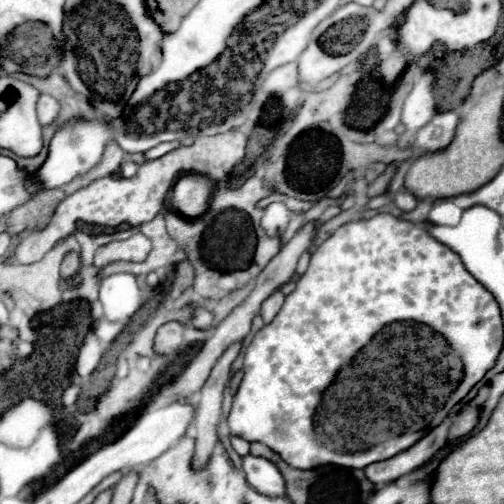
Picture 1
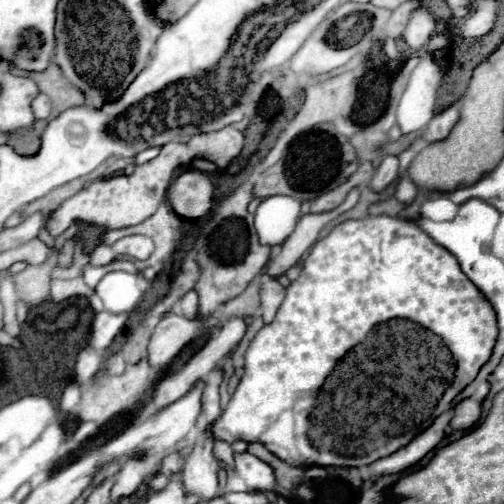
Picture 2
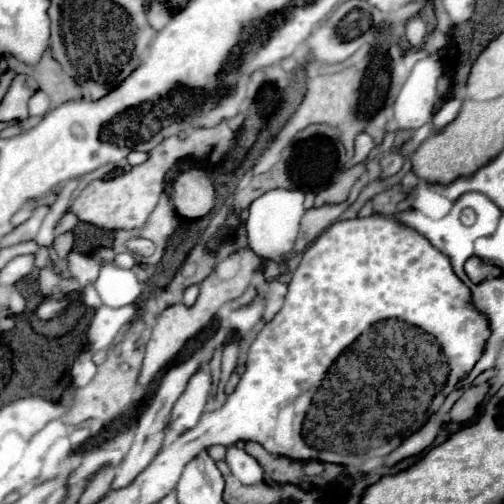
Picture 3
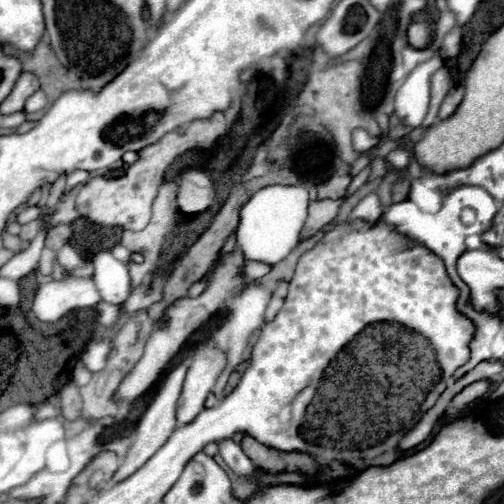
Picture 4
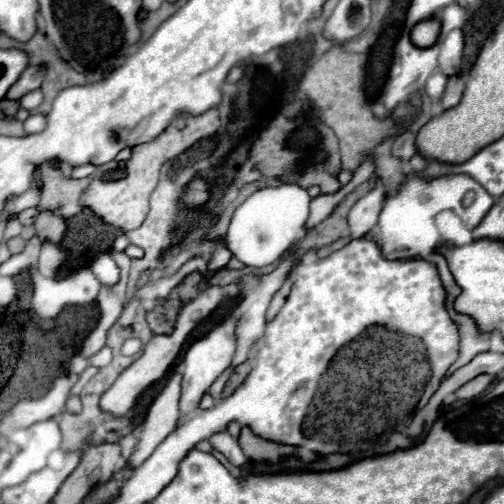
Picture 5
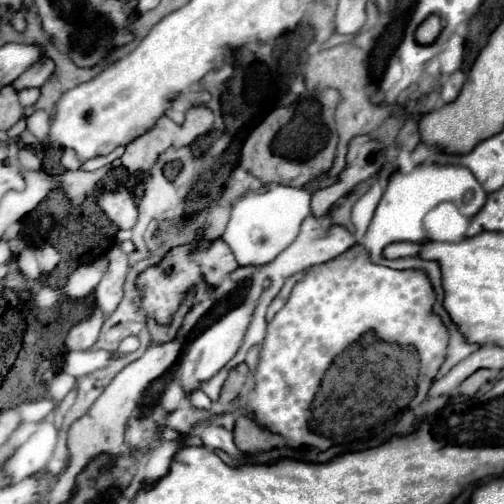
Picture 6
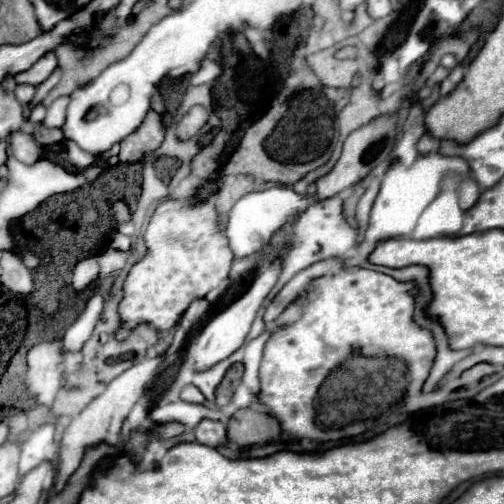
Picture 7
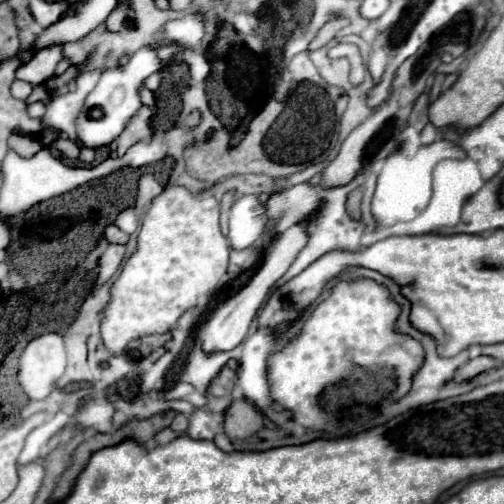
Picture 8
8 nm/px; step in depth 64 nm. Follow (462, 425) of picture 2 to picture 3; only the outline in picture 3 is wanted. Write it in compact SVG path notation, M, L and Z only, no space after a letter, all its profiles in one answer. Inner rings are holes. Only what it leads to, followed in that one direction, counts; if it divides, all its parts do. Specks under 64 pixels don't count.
M472 386L472 388L464 390L462 396L456 400L456 404L452 406L452 412L450 412L452 420L456 420L456 422L470 420L476 414L476 408L482 402L482 398L484 398L482 386Z

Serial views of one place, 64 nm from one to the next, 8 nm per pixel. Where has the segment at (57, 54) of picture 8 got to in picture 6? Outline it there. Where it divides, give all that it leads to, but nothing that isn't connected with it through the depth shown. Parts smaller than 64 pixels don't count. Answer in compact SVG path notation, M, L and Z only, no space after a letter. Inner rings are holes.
M42 58L42 60L38 60L34 66L30 66L24 74L20 74L20 76L12 82L12 86L14 86L16 90L32 88L32 86L40 88L40 86L44 86L44 82L52 76L52 72L54 72L54 62L52 62L50 58Z

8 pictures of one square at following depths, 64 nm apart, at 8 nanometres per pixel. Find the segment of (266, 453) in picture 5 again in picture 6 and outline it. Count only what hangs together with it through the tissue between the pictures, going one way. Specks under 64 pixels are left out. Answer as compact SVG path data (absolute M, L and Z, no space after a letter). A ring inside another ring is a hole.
M240 414L234 424L234 444L238 446L240 452L262 452L262 450L272 450L272 448L282 448L286 446L284 438L280 434L270 432L268 428L260 426L252 414Z

